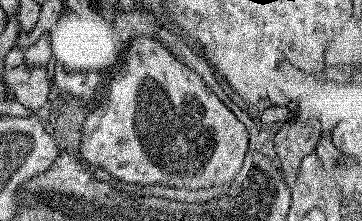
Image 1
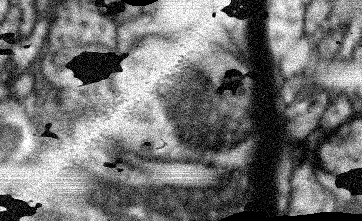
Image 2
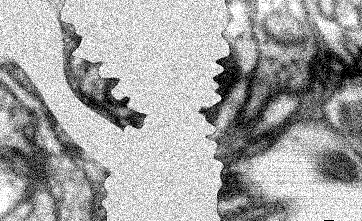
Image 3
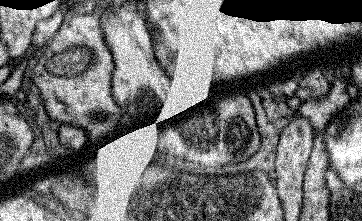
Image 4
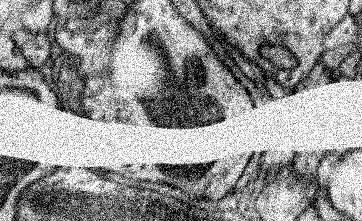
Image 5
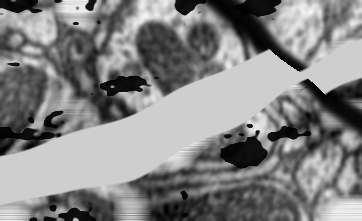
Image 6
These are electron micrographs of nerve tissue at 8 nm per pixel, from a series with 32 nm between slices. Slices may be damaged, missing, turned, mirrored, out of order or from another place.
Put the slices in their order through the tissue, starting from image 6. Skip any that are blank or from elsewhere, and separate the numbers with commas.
6, 1, 5, 2, 3, 4

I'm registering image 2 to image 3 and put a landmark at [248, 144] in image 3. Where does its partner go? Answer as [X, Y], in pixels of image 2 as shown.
[123, 146]

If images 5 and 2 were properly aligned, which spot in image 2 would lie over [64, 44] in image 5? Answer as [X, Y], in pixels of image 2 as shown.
[53, 75]

